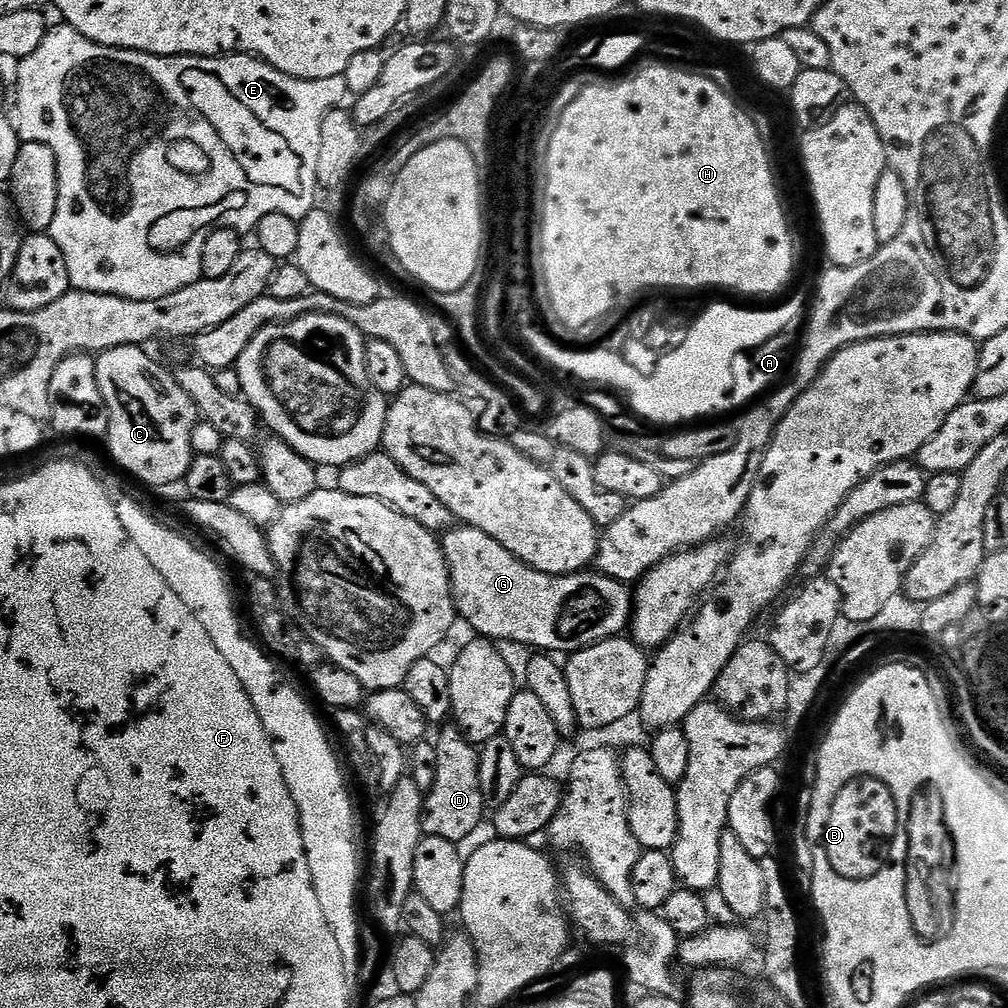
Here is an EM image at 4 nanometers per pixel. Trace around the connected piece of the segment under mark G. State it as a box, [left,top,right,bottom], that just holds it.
[442,526,634,654]

